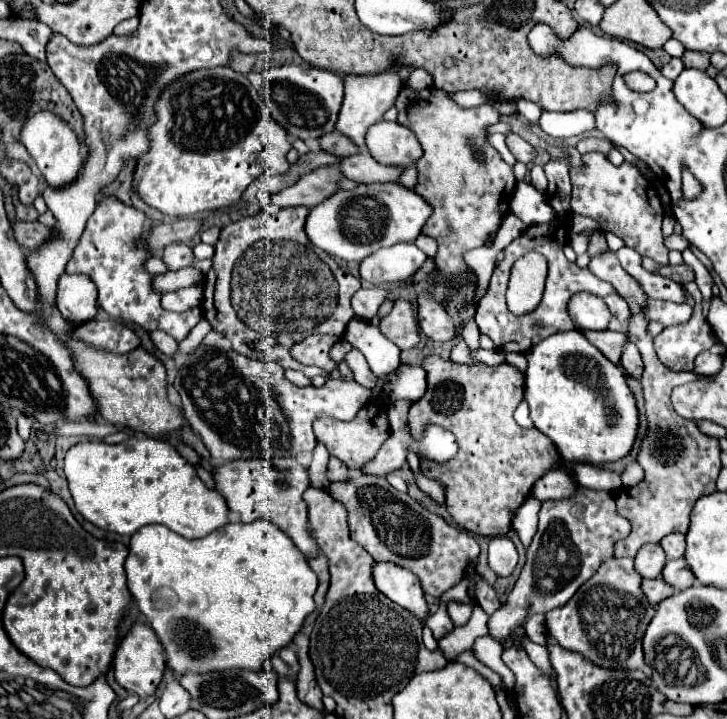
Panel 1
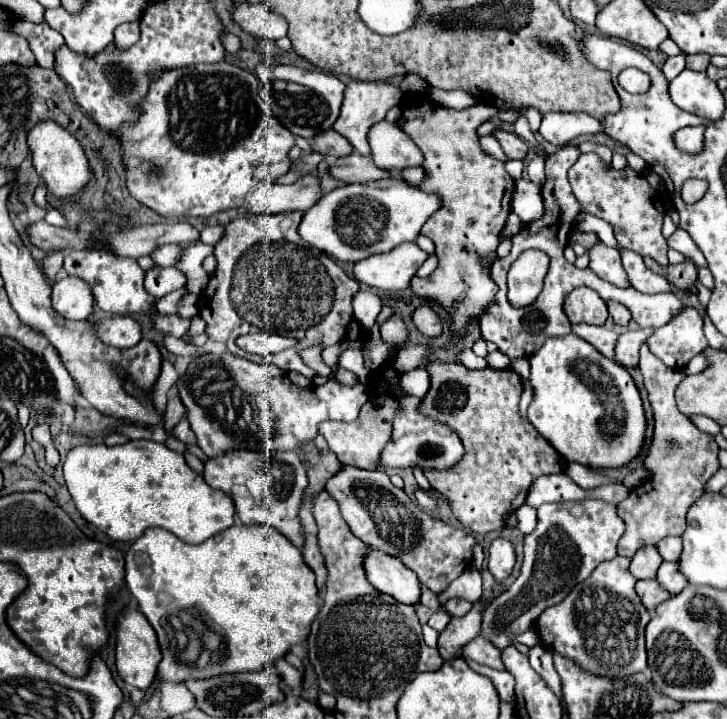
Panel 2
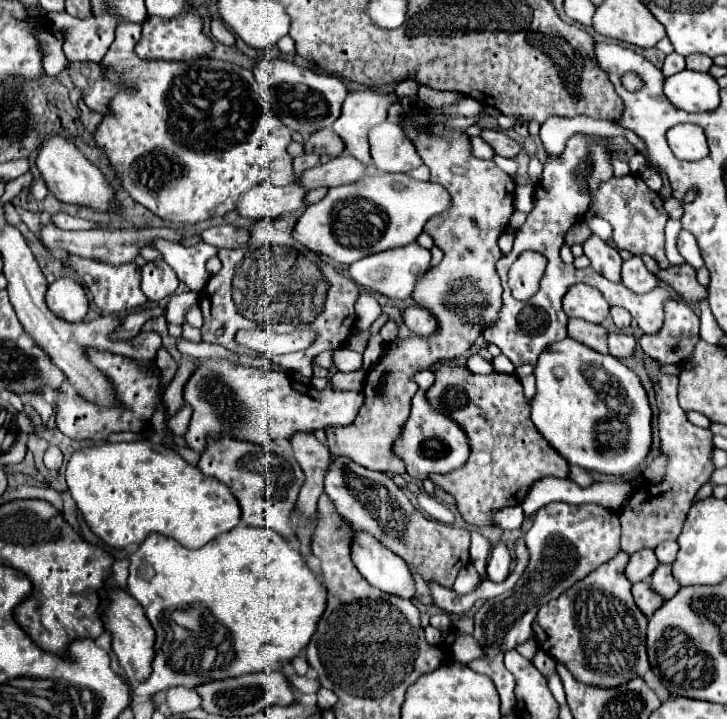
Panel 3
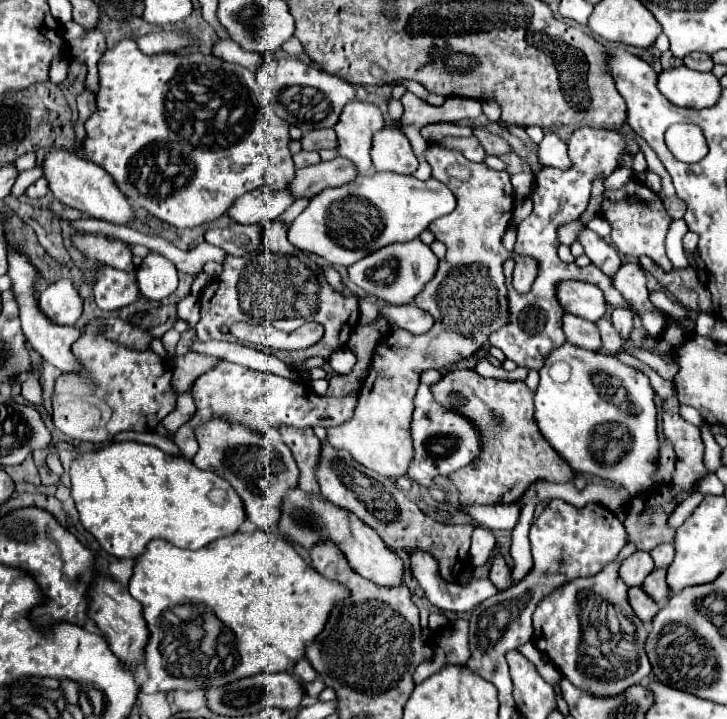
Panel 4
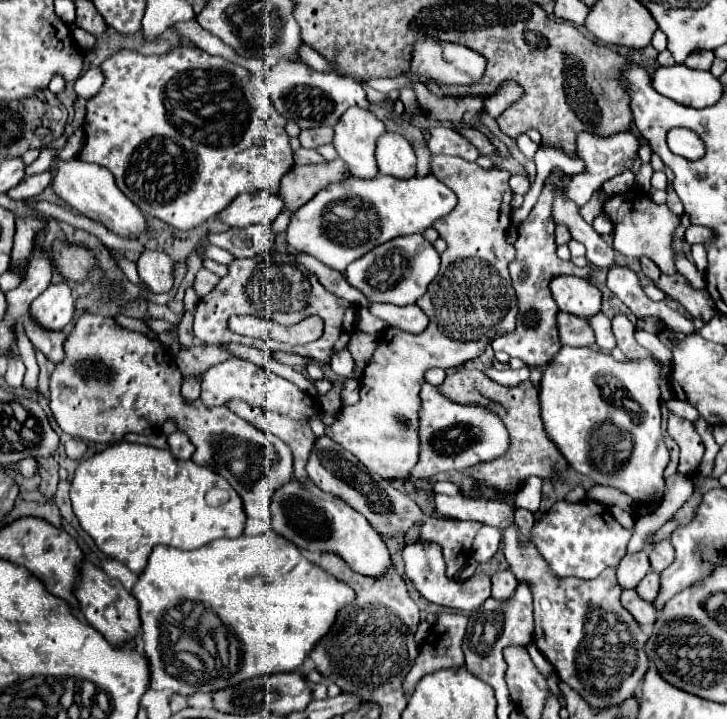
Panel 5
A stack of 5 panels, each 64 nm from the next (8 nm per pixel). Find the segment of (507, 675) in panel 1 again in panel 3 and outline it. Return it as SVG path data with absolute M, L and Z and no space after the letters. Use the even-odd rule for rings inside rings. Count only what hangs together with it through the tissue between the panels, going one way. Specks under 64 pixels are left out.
M458 634L450 646L450 658L460 664L468 664L470 660L480 656L482 656L482 650L478 648L478 644L470 634Z

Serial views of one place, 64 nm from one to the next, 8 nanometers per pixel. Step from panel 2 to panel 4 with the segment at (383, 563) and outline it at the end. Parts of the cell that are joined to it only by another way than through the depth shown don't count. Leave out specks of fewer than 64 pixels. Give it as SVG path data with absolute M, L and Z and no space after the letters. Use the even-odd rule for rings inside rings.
M298 486L288 490L280 506L280 520L276 530L306 550L312 550L320 542L334 542L344 552L350 568L374 584L394 586L402 580L404 562L382 542L382 538L378 538L378 534L360 518L354 518L350 510L332 504L320 494L306 494Z

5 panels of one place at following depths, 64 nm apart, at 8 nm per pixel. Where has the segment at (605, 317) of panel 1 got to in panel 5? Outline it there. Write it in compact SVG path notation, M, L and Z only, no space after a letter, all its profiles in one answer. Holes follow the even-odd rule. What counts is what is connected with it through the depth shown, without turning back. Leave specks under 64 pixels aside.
M554 276L550 280L550 292L558 308L580 318L600 312L602 294L586 278L578 276Z

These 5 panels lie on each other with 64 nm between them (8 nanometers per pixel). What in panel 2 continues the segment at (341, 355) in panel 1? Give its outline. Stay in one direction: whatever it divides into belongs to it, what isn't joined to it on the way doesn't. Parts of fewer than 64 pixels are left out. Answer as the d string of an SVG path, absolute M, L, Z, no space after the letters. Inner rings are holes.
M347 340L342 341L343 343L338 343L325 348L322 352L322 358L324 362L334 368L337 366L338 358L342 352L348 349L349 342Z

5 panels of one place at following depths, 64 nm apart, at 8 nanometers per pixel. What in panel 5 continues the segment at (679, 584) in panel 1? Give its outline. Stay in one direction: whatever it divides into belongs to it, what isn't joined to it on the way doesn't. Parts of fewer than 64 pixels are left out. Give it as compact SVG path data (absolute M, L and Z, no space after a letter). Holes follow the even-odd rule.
M648 572L648 574L642 578L642 582L636 586L636 592L638 592L638 596L640 596L642 600L652 602L652 600L656 598L656 594L658 594L658 588L660 588L660 578L658 578L658 574Z

